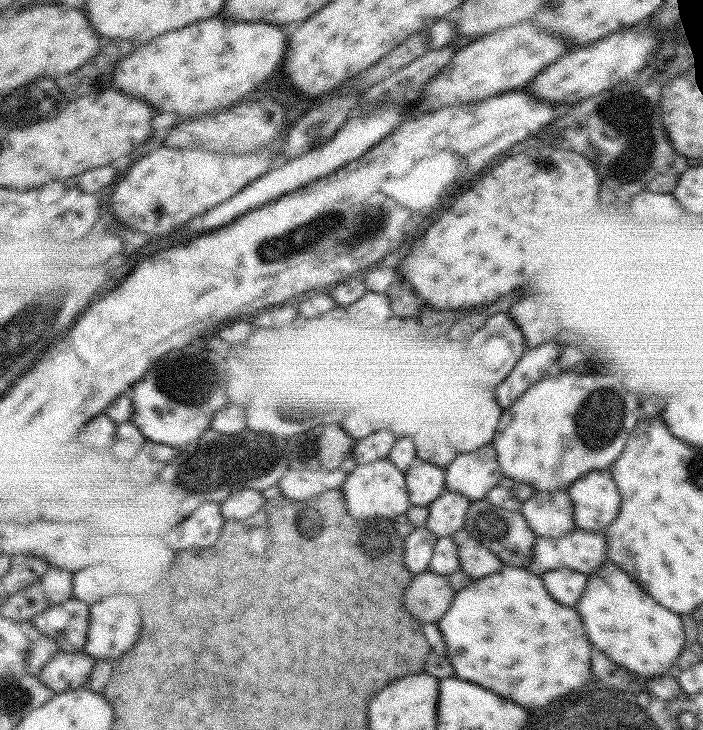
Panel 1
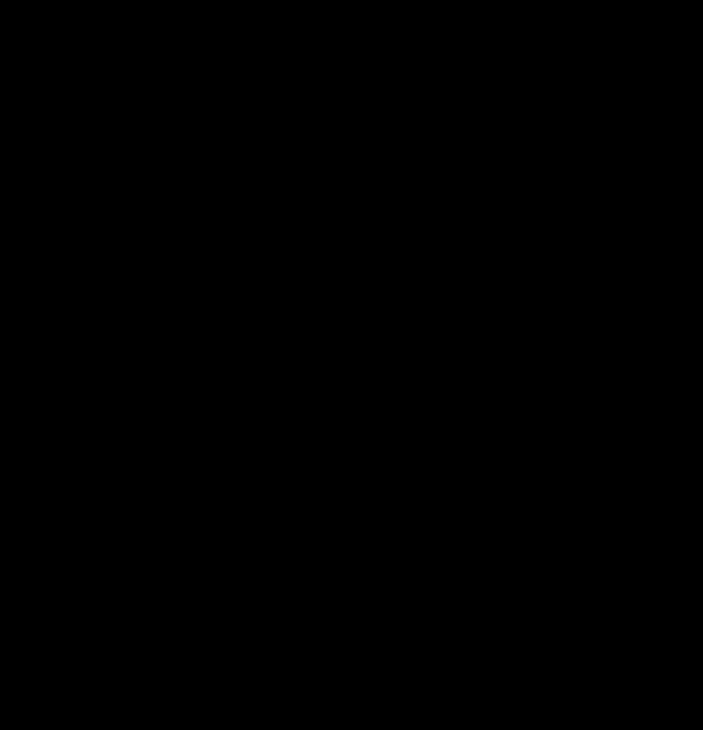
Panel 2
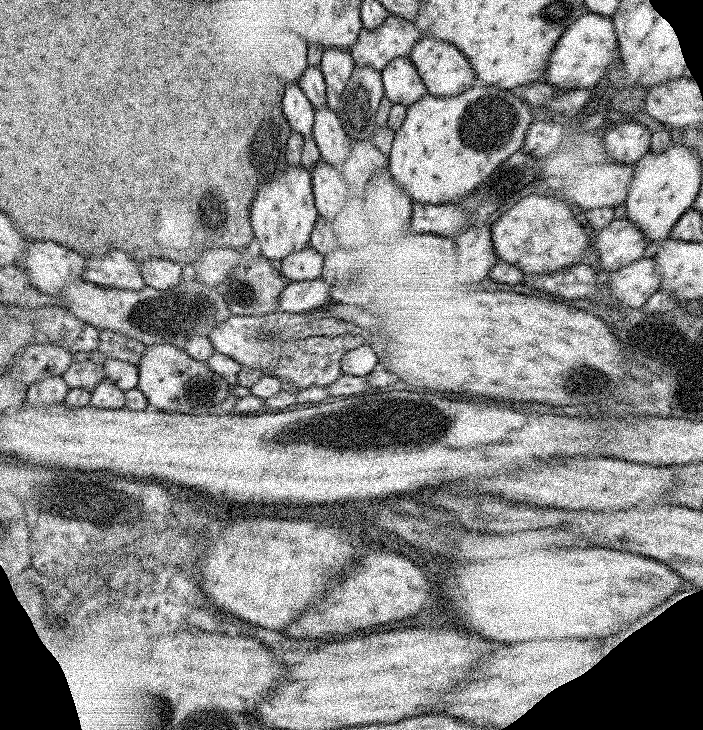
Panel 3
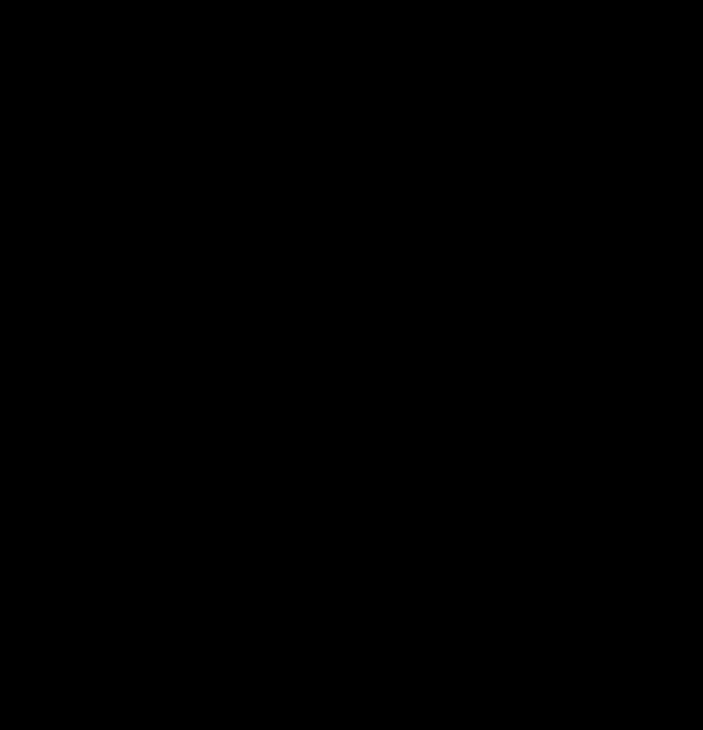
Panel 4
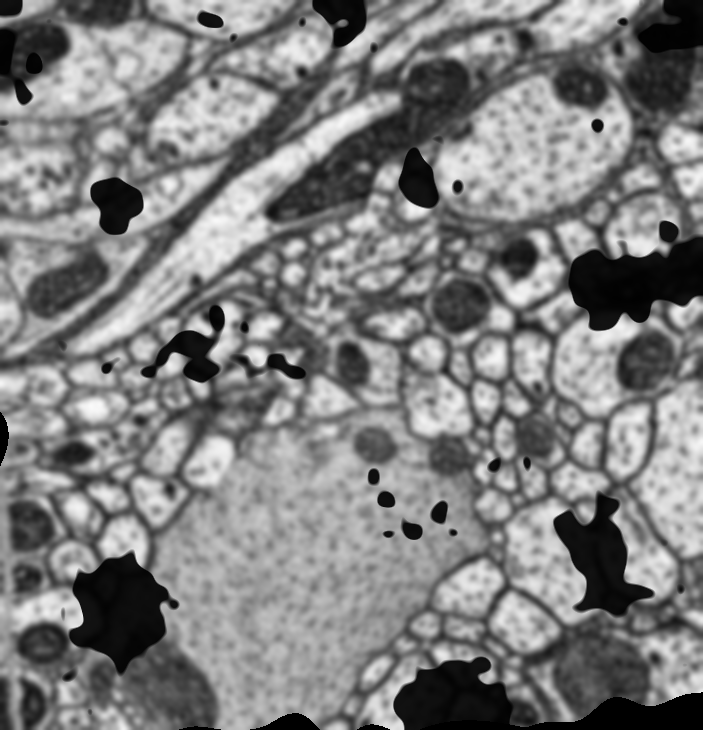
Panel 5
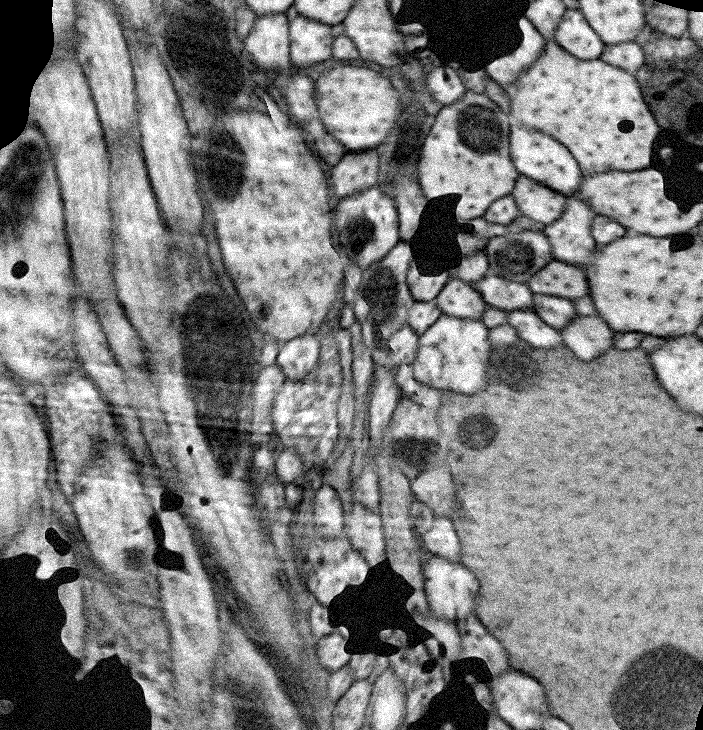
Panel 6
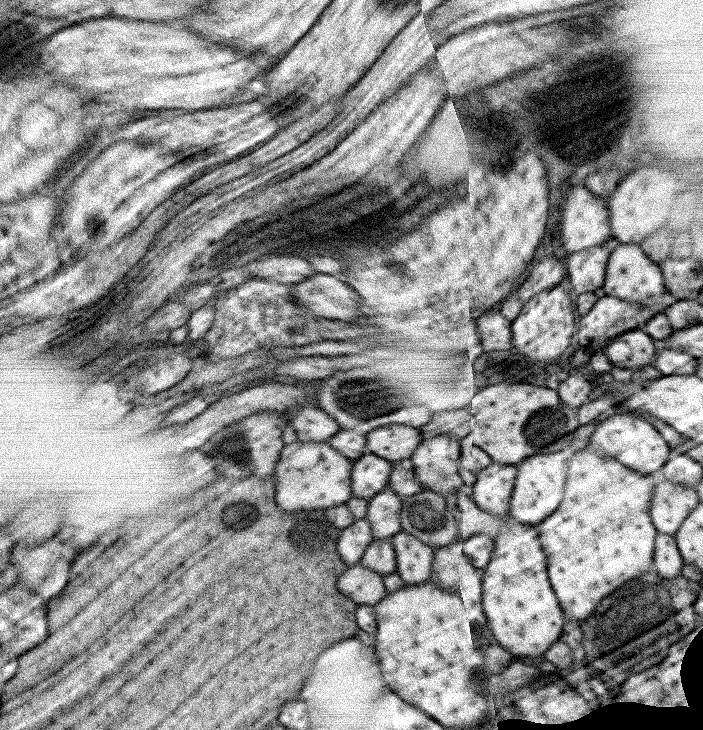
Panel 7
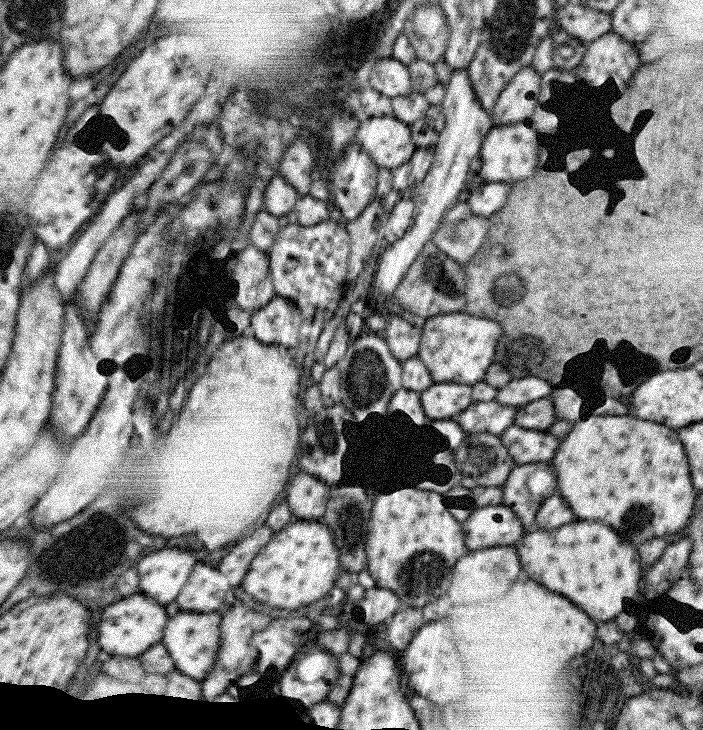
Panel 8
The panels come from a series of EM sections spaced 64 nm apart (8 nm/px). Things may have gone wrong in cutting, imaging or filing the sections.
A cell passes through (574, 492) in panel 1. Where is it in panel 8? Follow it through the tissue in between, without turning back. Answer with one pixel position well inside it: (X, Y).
(478, 578)

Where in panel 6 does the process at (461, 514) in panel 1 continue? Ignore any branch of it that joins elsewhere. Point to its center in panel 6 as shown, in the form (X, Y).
(508, 293)

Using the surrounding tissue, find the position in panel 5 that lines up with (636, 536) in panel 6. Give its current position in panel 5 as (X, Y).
(304, 629)

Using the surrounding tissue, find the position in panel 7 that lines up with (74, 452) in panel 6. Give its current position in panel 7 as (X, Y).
(188, 132)

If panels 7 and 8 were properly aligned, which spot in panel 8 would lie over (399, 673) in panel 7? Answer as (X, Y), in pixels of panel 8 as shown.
(655, 438)

